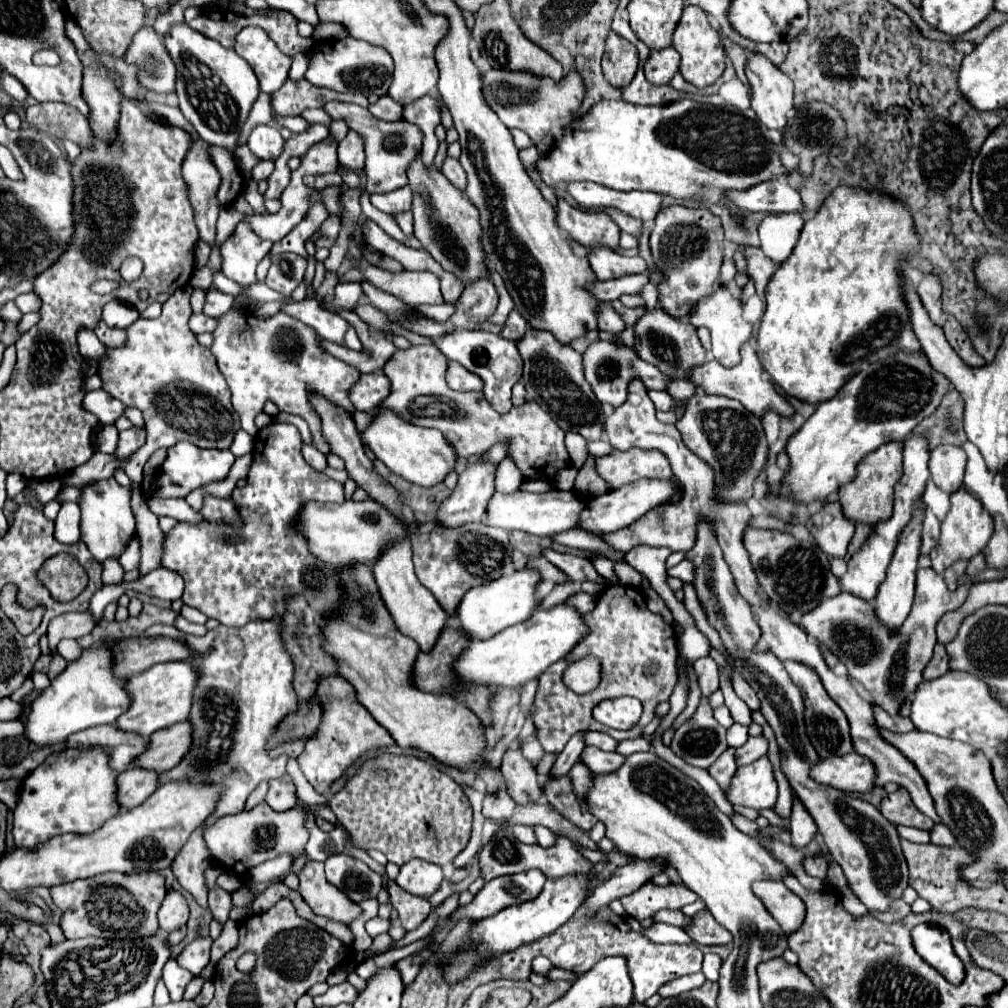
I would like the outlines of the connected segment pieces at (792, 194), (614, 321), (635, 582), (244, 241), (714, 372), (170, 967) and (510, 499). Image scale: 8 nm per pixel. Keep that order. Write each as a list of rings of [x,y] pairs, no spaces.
[[[766,180],[746,192],[726,192],[726,200],[748,212],[802,212],[800,194],[788,184]]]
[[[600,304],[598,310],[600,310],[600,316],[598,316],[598,330],[600,332],[620,334],[626,328],[626,324],[620,318],[620,314],[614,308],[610,308],[608,304]]]
[[[616,566],[614,568],[614,572],[616,572],[616,576],[618,576],[618,583],[624,586],[640,586],[640,580],[642,580],[642,576],[640,576],[640,572],[634,572],[634,568],[630,568],[630,566]]]
[[[242,220],[238,222],[234,234],[226,238],[220,246],[222,272],[230,280],[242,286],[254,284],[256,266],[270,252],[270,248],[272,248],[272,242],[262,240],[258,234],[254,234],[254,230],[250,228],[250,222]]]
[[[754,338],[750,342],[746,342],[742,346],[744,350],[744,362],[740,362],[738,366],[734,368],[724,368],[722,364],[714,364],[712,362],[706,362],[706,364],[700,364],[700,366],[694,366],[688,374],[688,378],[692,380],[694,386],[702,388],[706,394],[722,394],[722,396],[728,396],[728,398],[734,398],[738,402],[744,404],[746,410],[754,412],[754,416],[762,418],[766,412],[776,412],[784,418],[790,418],[794,414],[794,408],[792,404],[774,390],[774,384],[770,382],[770,378],[766,376],[760,360],[758,360],[758,354],[754,352]]]
[[[170,958],[170,960],[166,962],[166,966],[164,966],[162,978],[164,978],[164,984],[166,984],[168,992],[170,992],[170,998],[172,998],[174,1002],[178,1002],[178,1000],[182,1000],[182,992],[184,992],[186,984],[188,984],[194,976],[190,976],[190,972],[186,972],[186,968],[182,968],[174,958]]]
[[[516,490],[510,494],[494,492],[494,496],[488,500],[484,522],[488,526],[500,526],[506,530],[524,530],[536,536],[554,536],[574,528],[582,506],[584,500],[576,492],[562,492],[562,490],[552,490],[548,494],[530,494],[524,490]]]

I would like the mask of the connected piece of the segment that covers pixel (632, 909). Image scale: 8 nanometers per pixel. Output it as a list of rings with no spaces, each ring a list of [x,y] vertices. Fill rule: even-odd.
[[[646,882],[640,890],[636,890],[630,896],[624,896],[620,902],[630,916],[634,916],[636,920],[644,920],[644,918],[650,918],[656,910],[662,910],[662,908],[678,910],[684,904],[690,904],[696,900],[698,896],[690,892],[690,888],[686,886],[680,886],[680,884],[658,886],[658,884]]]

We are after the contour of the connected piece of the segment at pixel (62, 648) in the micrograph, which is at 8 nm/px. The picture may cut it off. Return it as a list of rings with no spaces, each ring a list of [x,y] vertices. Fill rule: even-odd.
[[[62,640],[62,642],[58,644],[58,654],[60,654],[66,662],[74,662],[74,660],[78,660],[78,656],[82,654],[82,650],[80,650],[80,646],[78,646],[76,640]]]

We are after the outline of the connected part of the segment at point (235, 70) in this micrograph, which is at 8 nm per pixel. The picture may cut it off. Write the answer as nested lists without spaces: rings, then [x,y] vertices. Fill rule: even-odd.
[[[186,22],[174,24],[164,38],[164,44],[178,70],[176,94],[182,114],[204,142],[234,152],[238,148],[240,130],[254,106],[254,100],[260,94],[258,80],[250,64],[234,50],[226,50],[216,40],[210,40],[188,28]]]

